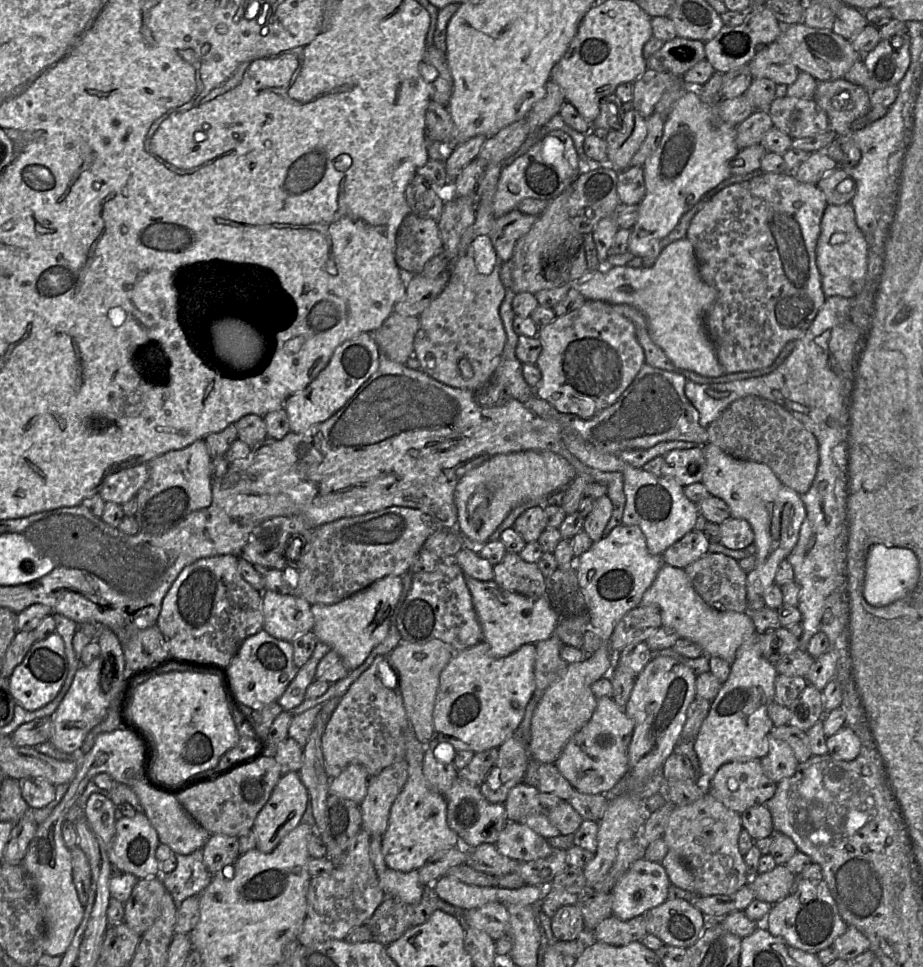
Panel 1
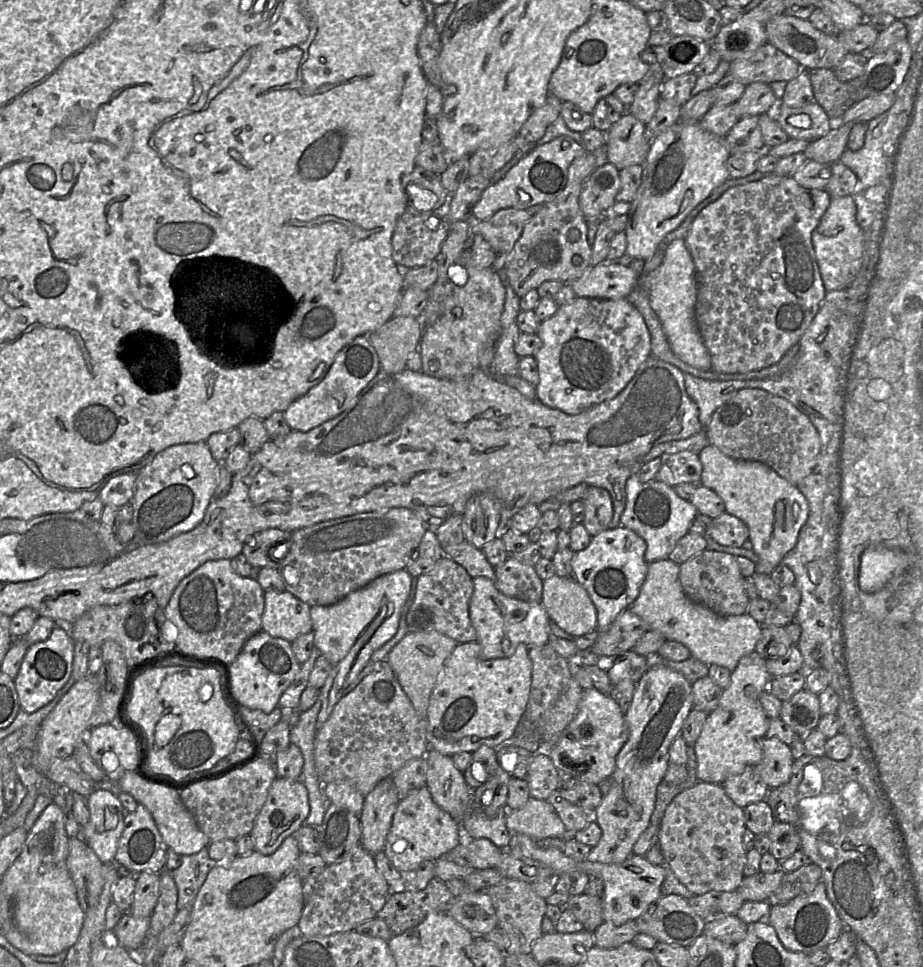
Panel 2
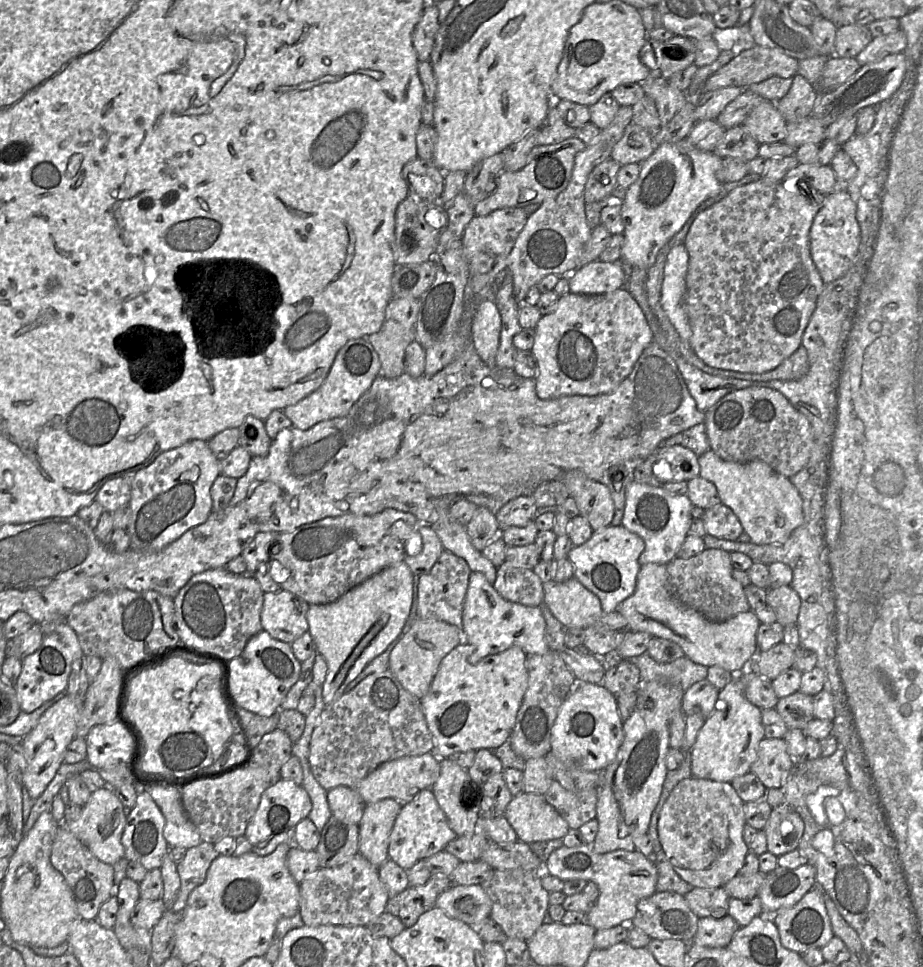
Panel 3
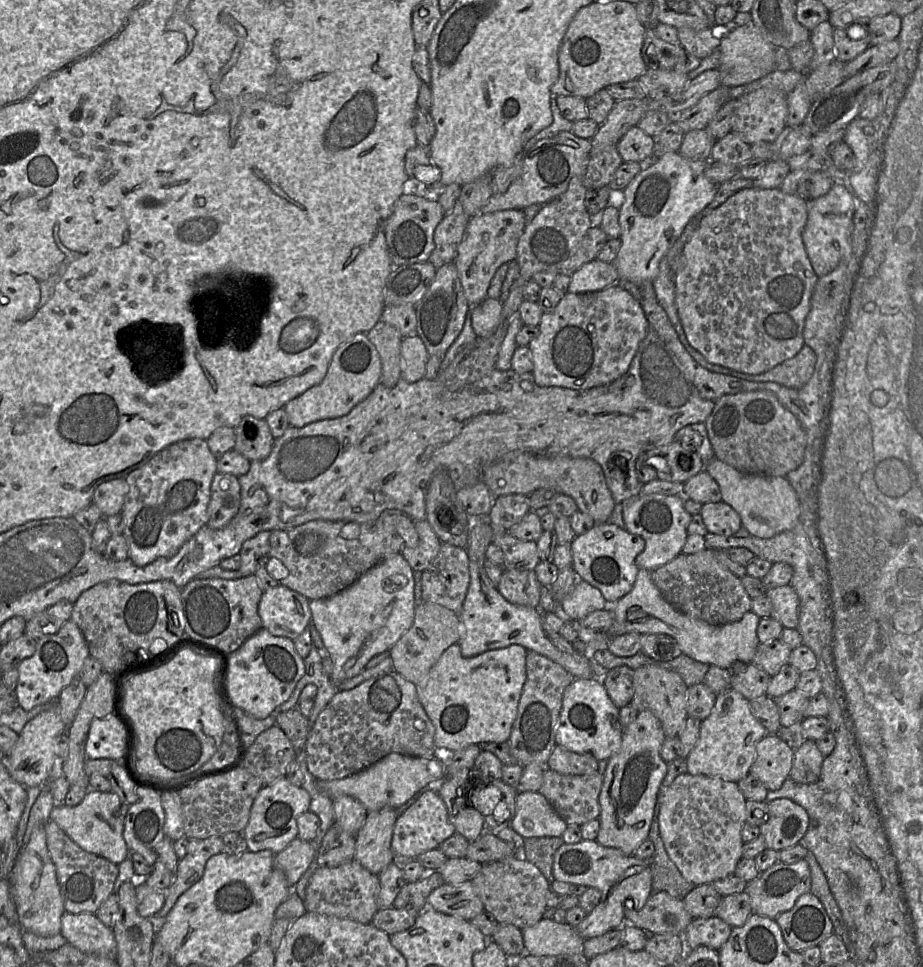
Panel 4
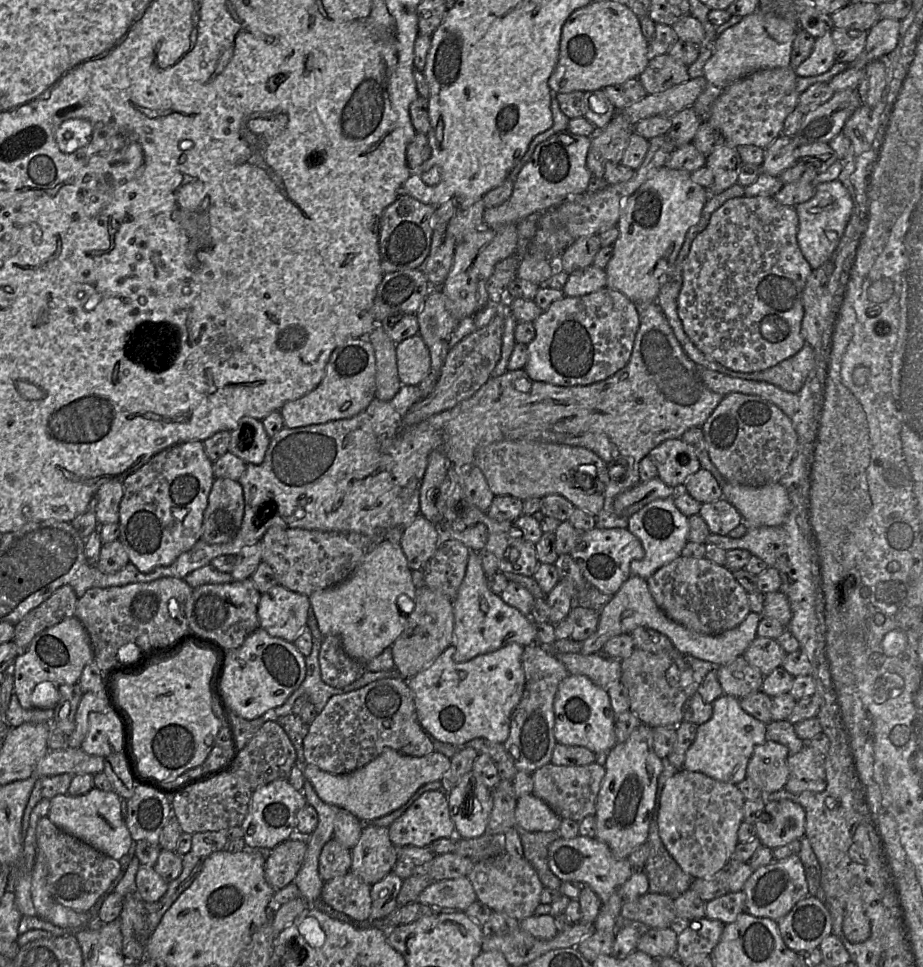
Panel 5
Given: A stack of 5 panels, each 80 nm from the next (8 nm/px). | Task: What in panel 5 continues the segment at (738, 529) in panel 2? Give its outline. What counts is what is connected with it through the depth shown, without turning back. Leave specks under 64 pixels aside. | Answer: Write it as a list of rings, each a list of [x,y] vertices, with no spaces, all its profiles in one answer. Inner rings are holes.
[[[721,498],[715,502],[702,503],[699,515],[705,521],[710,533],[726,536],[742,523],[738,510]]]

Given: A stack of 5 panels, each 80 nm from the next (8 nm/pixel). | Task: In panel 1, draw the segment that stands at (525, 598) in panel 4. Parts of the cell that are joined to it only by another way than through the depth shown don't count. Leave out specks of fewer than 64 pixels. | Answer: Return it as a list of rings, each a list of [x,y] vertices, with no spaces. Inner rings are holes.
[[[506,553],[502,561],[493,567],[493,580],[507,591],[531,598],[545,595],[546,577],[539,570],[537,563],[524,561],[517,553]]]

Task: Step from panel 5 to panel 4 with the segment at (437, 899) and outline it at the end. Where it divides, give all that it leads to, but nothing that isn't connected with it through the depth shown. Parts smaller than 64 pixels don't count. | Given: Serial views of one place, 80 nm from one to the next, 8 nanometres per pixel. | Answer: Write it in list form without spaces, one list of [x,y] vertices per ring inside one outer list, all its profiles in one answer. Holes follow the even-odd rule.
[[[471,881],[461,884],[444,883],[434,889],[427,899],[428,907],[471,920],[484,910],[484,905]]]

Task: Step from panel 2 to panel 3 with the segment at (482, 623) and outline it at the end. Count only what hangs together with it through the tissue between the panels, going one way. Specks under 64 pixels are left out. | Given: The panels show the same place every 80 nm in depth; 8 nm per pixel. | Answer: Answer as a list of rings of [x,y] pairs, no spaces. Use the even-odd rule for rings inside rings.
[[[471,572],[468,589],[464,599],[462,614],[463,641],[474,646],[474,652],[469,656],[471,664],[477,663],[482,658],[505,651],[511,646],[521,647],[526,654],[545,654],[550,650],[546,642],[547,625],[539,606],[526,606],[504,599],[480,572]]]

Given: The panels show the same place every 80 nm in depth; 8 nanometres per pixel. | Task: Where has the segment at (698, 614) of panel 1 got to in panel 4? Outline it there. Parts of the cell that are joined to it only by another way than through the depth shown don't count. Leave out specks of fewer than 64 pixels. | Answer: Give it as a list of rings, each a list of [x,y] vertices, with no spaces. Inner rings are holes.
[[[640,568],[631,591],[614,604],[608,604],[614,612],[610,637],[629,632],[665,634],[676,640],[682,654],[696,661],[723,669],[730,669],[736,662],[752,663],[760,643],[757,637],[760,618],[753,611],[747,611],[738,621],[724,625],[711,625],[673,607],[653,582],[651,573],[652,570]]]

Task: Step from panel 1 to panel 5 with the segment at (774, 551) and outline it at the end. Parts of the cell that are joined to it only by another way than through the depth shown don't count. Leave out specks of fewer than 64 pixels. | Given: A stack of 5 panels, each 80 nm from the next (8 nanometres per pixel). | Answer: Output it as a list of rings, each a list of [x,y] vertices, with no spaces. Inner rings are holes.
[[[725,481],[721,490],[722,498],[742,516],[742,523],[751,527],[779,526],[791,509],[788,492],[780,482],[753,487]]]

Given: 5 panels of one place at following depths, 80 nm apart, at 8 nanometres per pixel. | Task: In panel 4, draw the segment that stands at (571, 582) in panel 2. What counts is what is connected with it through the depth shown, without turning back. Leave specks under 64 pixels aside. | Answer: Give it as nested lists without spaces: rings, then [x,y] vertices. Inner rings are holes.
[[[578,580],[572,592],[559,604],[559,612],[567,619],[579,620],[589,613],[608,608],[602,593],[586,581]]]

